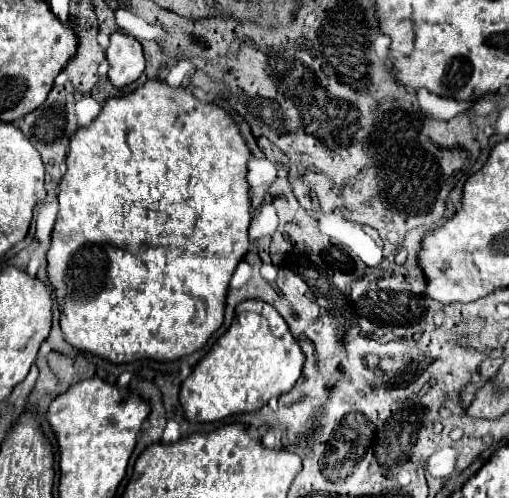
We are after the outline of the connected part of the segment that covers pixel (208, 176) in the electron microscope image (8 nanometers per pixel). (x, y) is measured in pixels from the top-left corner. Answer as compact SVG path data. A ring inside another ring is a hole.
M151 79L147 81L145 85L141 85L139 89L135 89L133 93L125 95L125 97L111 97L107 99L107 103L103 105L99 117L87 125L87 127L81 127L75 131L75 135L71 137L71 145L69 145L69 155L67 155L67 173L63 175L61 183L59 183L59 213L57 213L57 219L55 219L55 227L53 227L53 233L51 233L51 247L47 251L47 283L53 287L55 291L55 297L57 297L57 303L59 303L59 325L61 325L61 331L63 331L63 337L65 341L77 349L77 351L87 351L87 353L93 353L105 361L111 361L111 363L131 363L131 361L137 361L137 359L155 359L155 361L175 361L175 359L181 359L181 357L187 357L191 353L195 353L197 349L201 349L209 337L223 325L223 315L225 315L225 297L227 297L227 289L229 289L229 281L231 281L231 275L233 271L237 269L237 263L241 261L241 257L247 253L249 249L249 239L247 239L247 229L249 229L249 223L251 223L251 215L249 215L249 207L251 207L251 199L249 199L249 183L245 179L247 175L247 161L249 161L251 153L239 133L239 127L235 125L233 117L227 115L221 107L217 105L203 105L201 101L197 101L193 97L191 91L187 91L185 87L169 87L165 85L163 81L159 79Z

